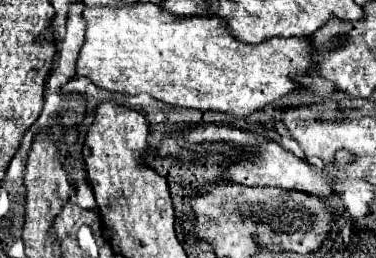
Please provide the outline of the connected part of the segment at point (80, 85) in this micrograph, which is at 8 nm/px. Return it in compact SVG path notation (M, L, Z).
M79 77L69 81L64 87L63 92L79 92L84 93L87 85L90 83L90 80L86 77Z

